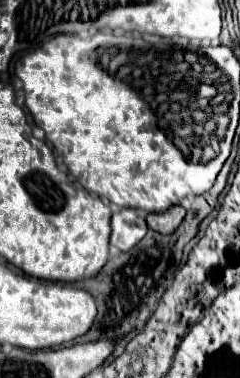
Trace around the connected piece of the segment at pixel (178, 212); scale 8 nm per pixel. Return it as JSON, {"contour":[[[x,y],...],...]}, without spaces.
{"contour":[[[173,205],[171,209],[167,209],[163,213],[149,213],[147,227],[161,235],[169,235],[181,225],[183,217],[185,217],[185,209],[181,205]]]}

